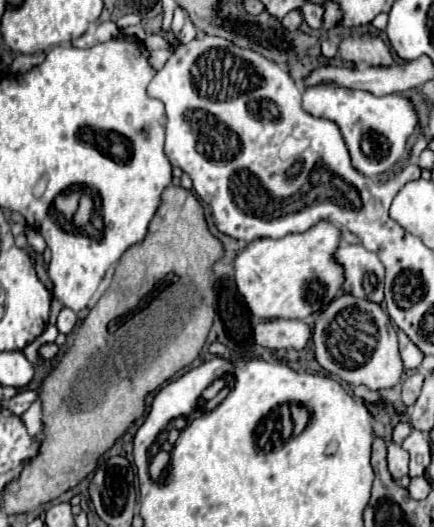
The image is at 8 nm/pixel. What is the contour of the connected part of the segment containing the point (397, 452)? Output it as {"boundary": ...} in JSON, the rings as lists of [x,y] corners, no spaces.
{"boundary":[[[389,443],[387,445],[387,463],[389,463],[389,473],[393,475],[395,481],[407,475],[407,463],[409,463],[409,453],[401,449],[401,445]]]}

